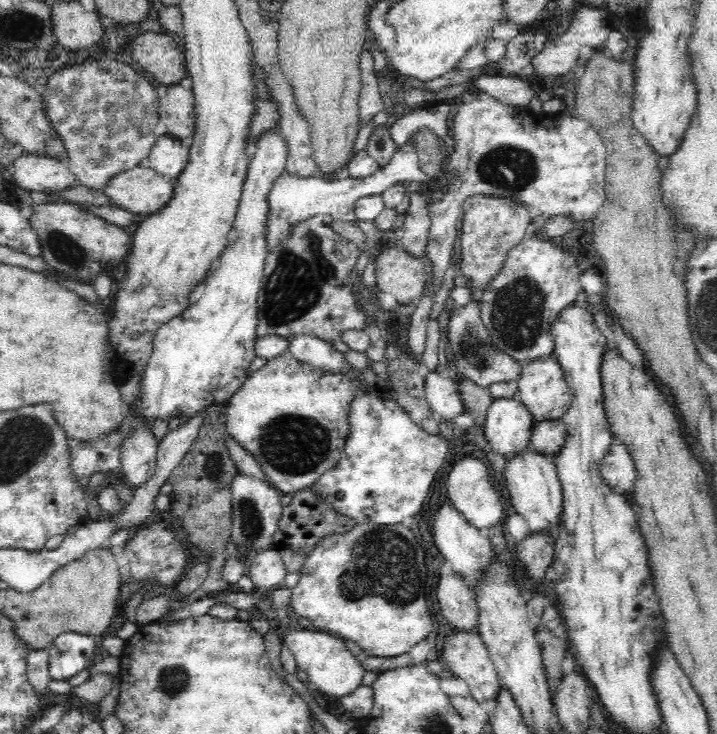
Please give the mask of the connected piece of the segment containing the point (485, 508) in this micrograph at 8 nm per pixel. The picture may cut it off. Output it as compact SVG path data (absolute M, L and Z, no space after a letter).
M470 456L462 458L458 464L452 466L447 480L449 481L447 498L474 528L490 528L502 518L504 506L502 506L494 486L488 480L488 467L484 460L476 460Z

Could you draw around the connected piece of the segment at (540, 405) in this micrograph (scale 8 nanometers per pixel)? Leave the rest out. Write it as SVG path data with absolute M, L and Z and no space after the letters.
M555 354L546 358L533 359L527 366L522 367L517 379L516 397L529 410L536 423L542 421L556 421L568 410L571 402L571 393L562 370L560 362Z

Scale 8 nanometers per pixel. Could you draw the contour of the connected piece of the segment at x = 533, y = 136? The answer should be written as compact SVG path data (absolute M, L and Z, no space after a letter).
M478 94L472 96L468 102L460 104L454 116L454 140L456 150L448 158L448 172L452 176L452 184L448 194L443 199L433 199L426 190L425 185L419 186L415 191L426 199L430 228L426 240L426 257L432 263L432 282L423 296L416 303L416 311L412 314L412 324L408 332L408 346L411 356L422 354L425 349L426 332L430 323L430 314L435 296L440 290L444 274L450 266L450 250L456 240L456 220L461 214L461 204L469 196L476 194L493 194L499 198L511 198L527 205L534 215L543 214L546 218L565 214L576 222L590 220L594 212L604 202L604 178L606 168L606 149L597 130L586 121L571 114L544 116L529 113L527 107L508 106L490 95Z

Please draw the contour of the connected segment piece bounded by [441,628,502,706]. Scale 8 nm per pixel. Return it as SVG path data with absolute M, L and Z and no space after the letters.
M452 628L443 638L441 654L453 676L466 682L470 691L469 694L478 702L488 706L495 700L502 684L497 676L494 663L489 657L488 649L476 629L462 631Z

